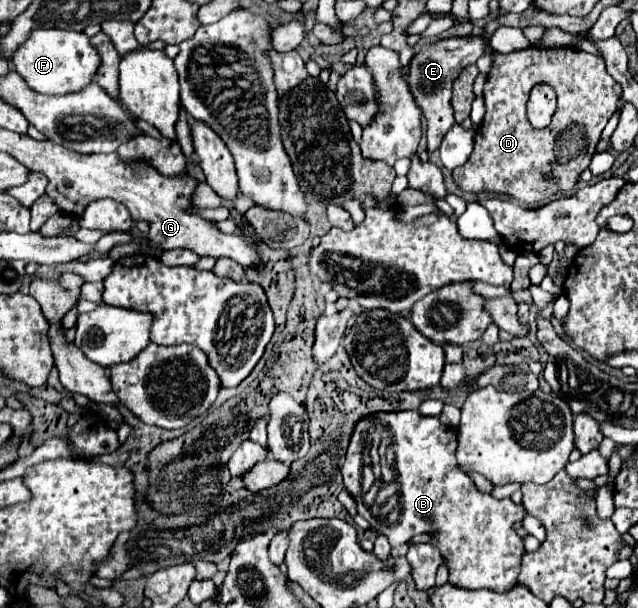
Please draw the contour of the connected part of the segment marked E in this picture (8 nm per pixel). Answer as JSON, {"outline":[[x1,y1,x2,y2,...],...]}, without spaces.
{"outline":[[448,38,436,44,426,44,420,48,416,58,410,64,410,72,406,74,406,80,410,84,410,90,422,108,426,120,428,120,428,152,434,152,440,148,440,142,444,134,454,126,454,110,450,104,452,98,452,84,456,76,470,64,474,64,484,52,484,38]]}

